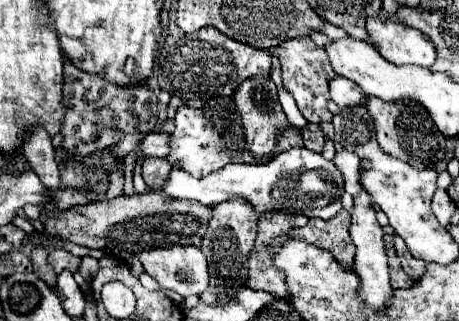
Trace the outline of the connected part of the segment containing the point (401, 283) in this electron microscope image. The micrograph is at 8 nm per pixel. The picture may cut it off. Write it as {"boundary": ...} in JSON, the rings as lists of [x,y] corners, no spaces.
{"boundary":[[[384,235],[384,249],[386,249],[386,255],[388,255],[390,285],[394,289],[410,289],[414,285],[414,281],[410,281],[410,277],[400,267],[400,259],[398,259],[398,255],[394,251],[394,245],[392,245],[392,235]]]}

